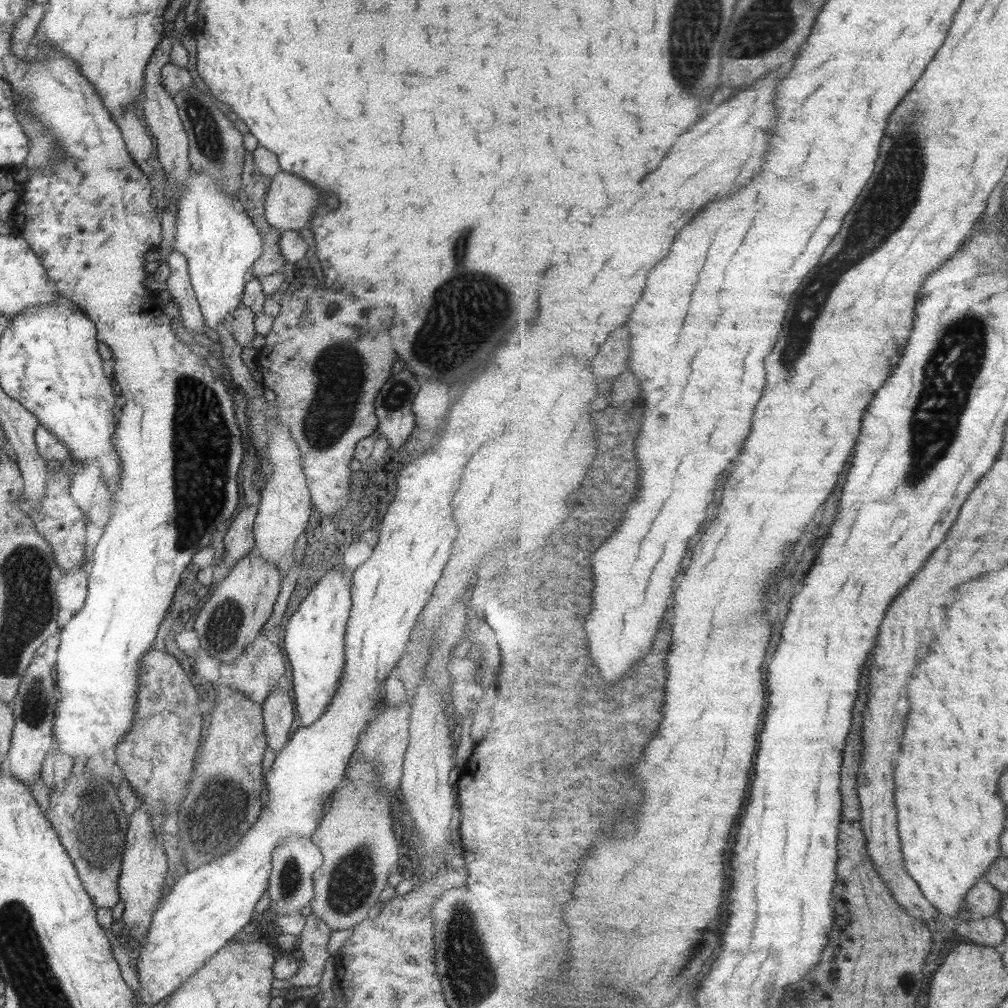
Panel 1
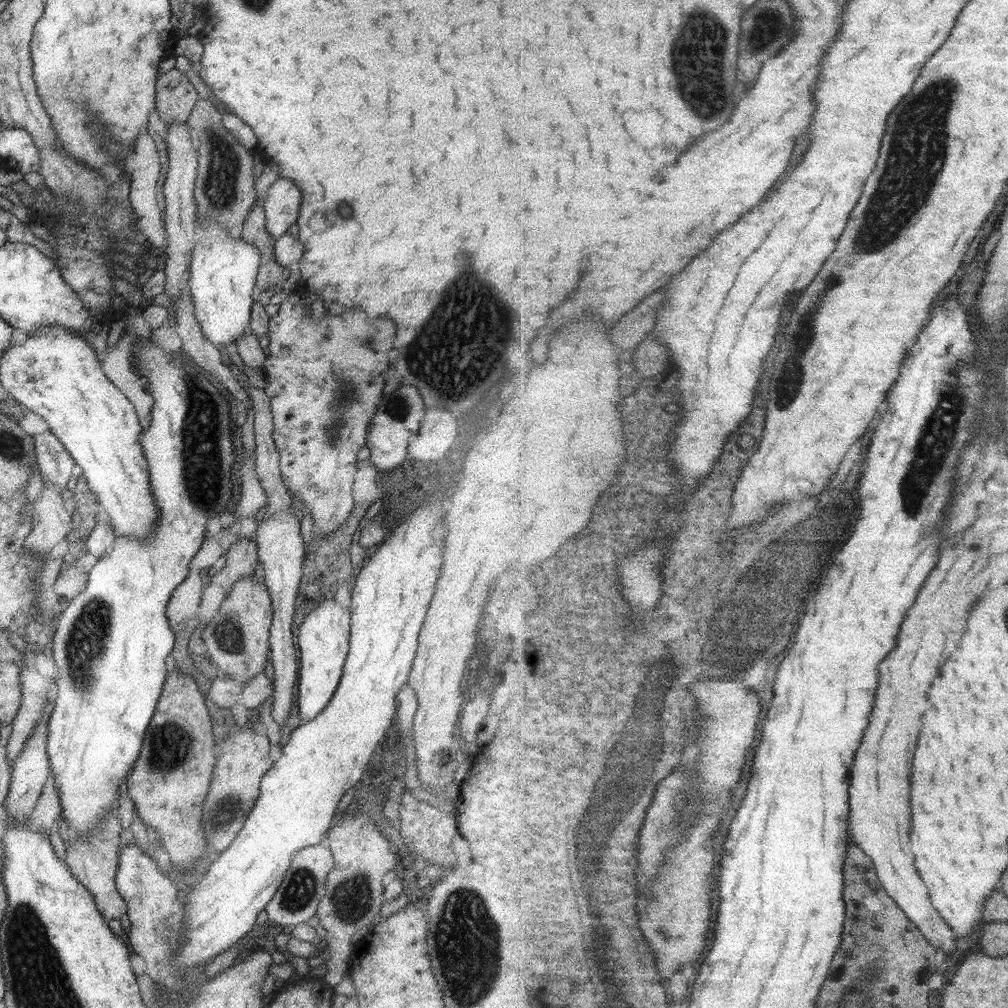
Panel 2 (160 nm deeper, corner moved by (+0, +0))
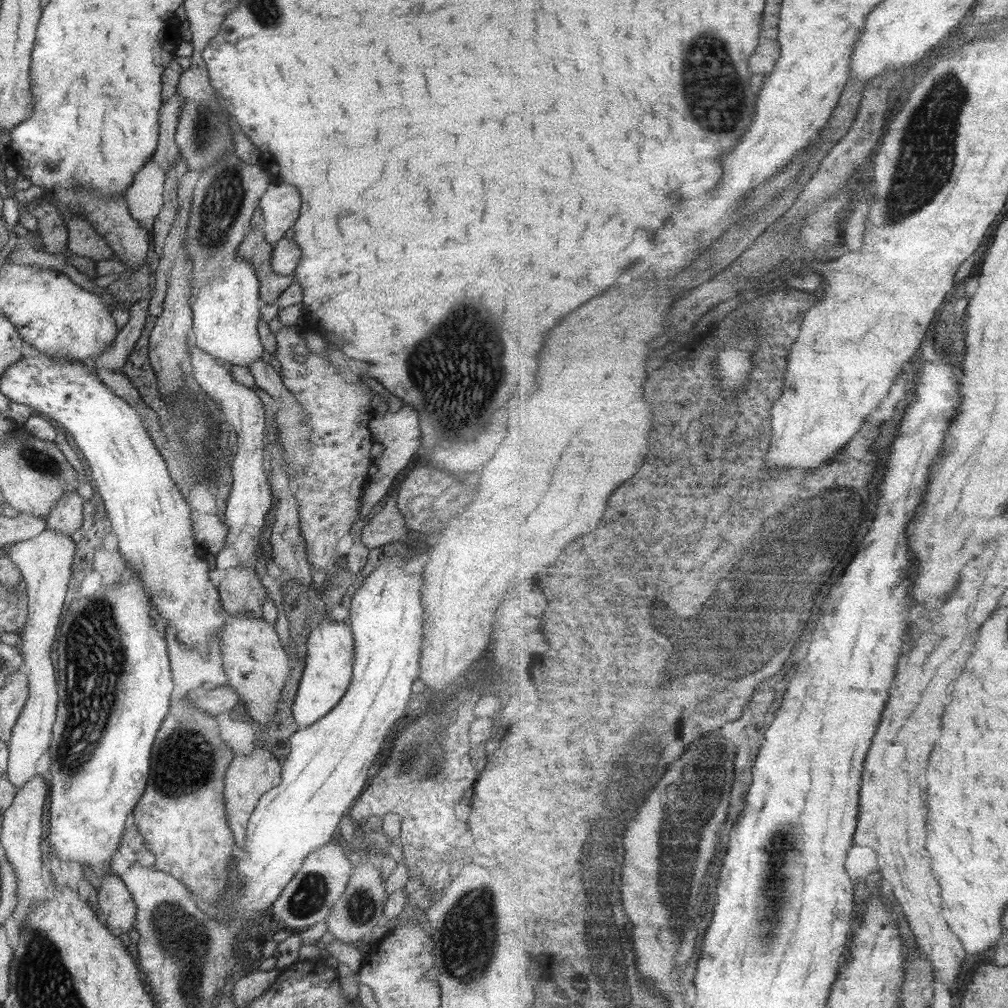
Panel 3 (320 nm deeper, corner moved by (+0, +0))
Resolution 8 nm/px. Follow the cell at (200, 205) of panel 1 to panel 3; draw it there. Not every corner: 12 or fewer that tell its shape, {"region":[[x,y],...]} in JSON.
{"region":[[236,259],[199,289],[194,346],[248,368],[264,349],[259,281]]}

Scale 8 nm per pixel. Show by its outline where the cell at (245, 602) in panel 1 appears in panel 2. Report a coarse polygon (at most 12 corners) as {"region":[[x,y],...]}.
{"region":[[253,576],[202,630],[219,674],[246,682],[270,656],[272,609]]}

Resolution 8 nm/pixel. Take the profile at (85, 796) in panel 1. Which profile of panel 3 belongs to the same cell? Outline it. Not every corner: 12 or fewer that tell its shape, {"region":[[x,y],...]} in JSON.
{"region":[[101,876],[99,910],[118,937],[134,926],[136,906],[123,881]]}

